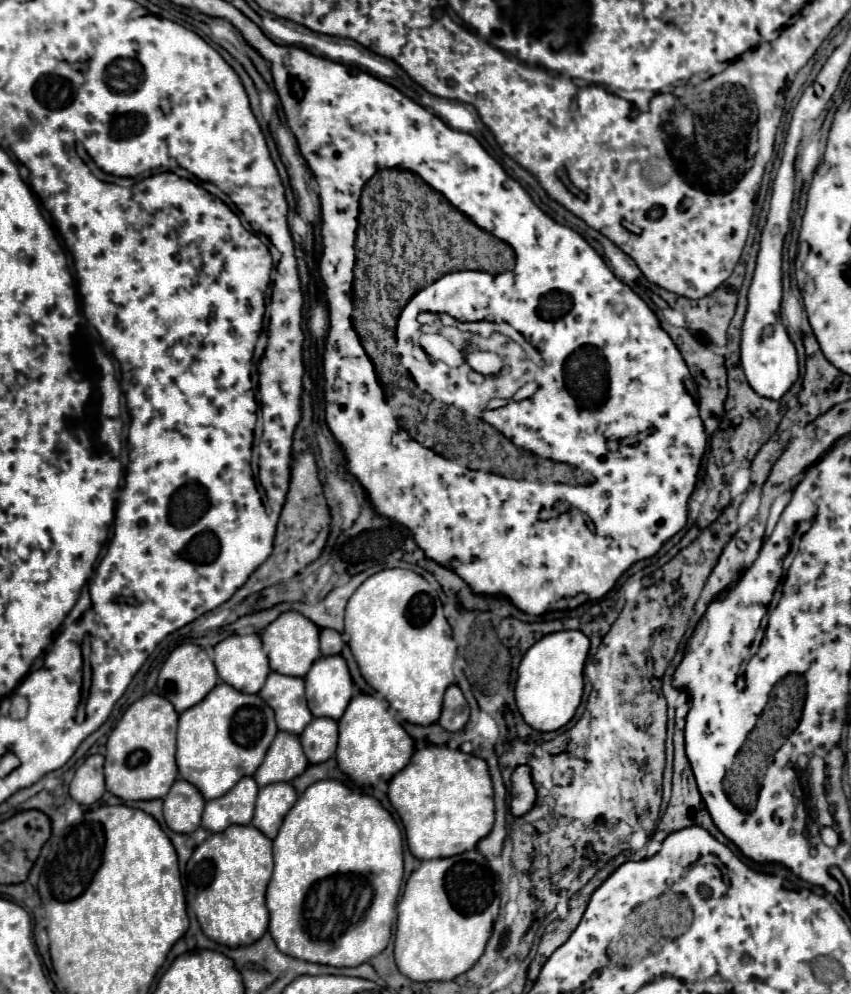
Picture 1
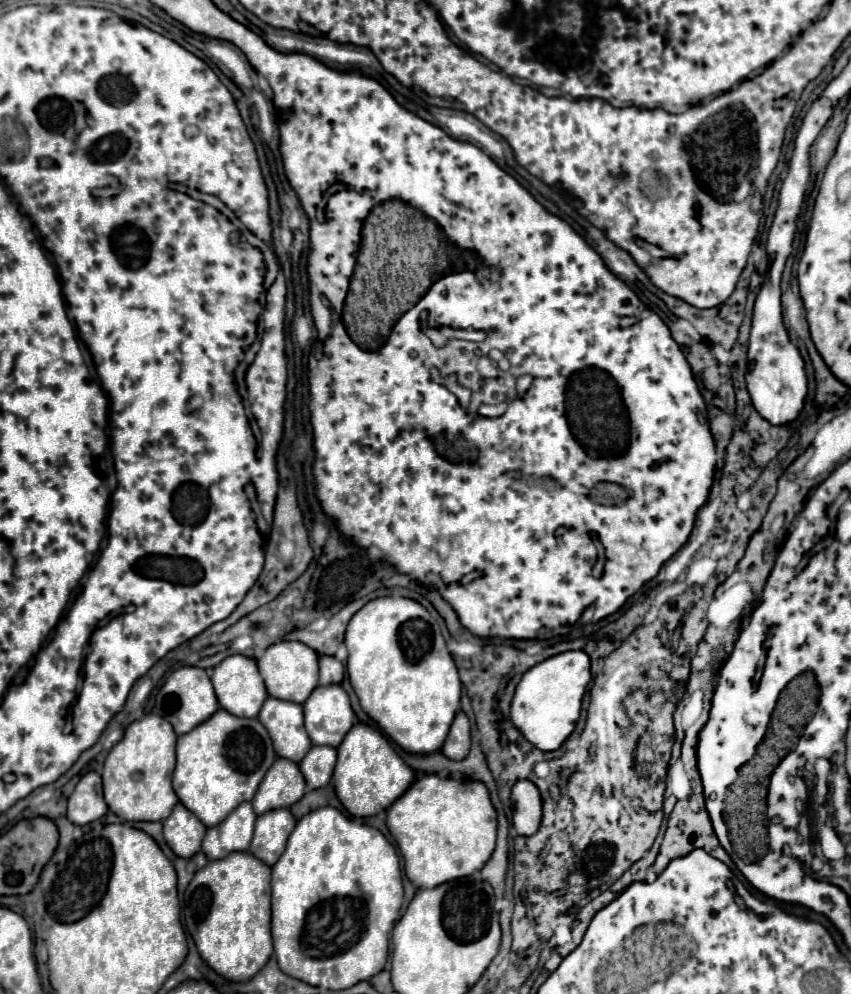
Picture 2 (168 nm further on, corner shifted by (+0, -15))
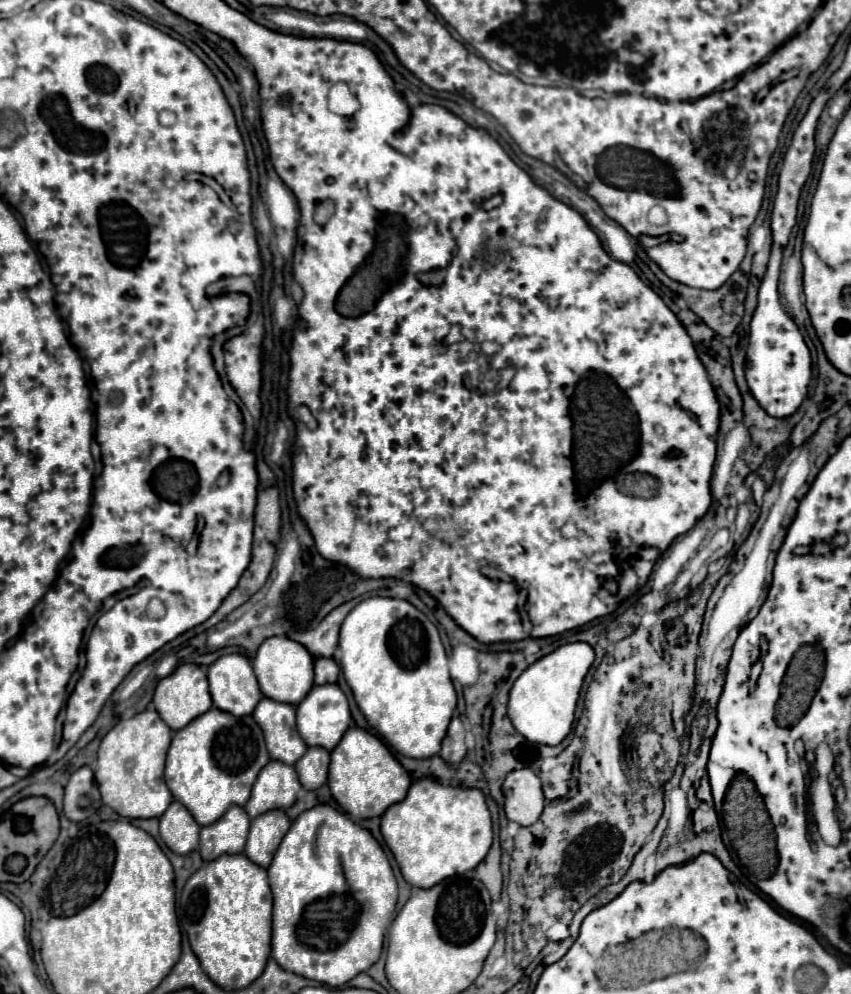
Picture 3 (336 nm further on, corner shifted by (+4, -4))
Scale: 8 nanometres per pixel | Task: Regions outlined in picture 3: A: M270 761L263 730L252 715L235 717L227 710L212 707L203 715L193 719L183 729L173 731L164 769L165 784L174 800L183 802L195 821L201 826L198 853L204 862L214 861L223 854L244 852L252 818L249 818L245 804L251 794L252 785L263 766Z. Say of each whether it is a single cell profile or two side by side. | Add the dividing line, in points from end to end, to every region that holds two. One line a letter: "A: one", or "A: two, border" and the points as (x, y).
A: two, border (243, 806), (233, 804), (210, 824), (201, 826)

